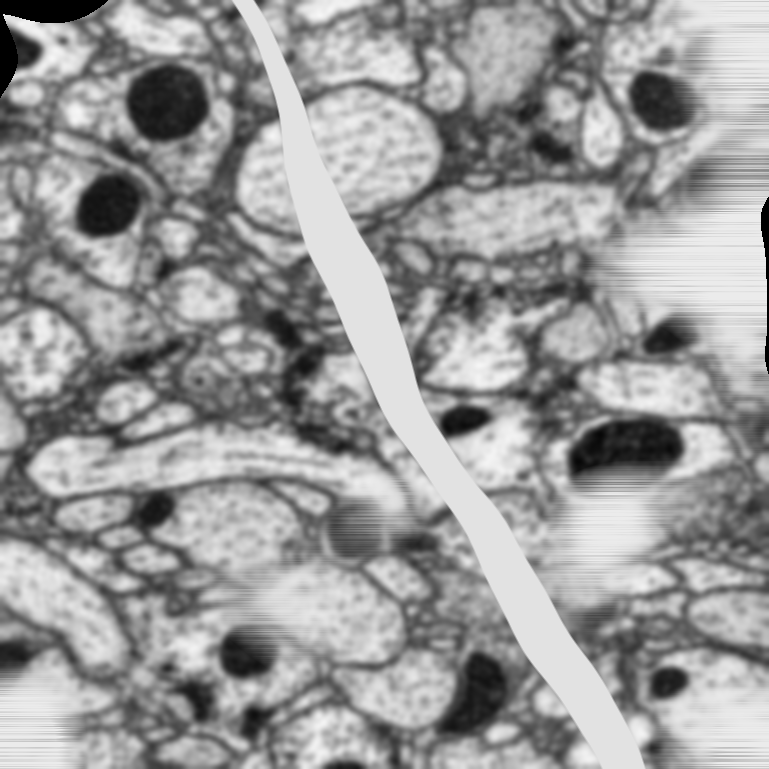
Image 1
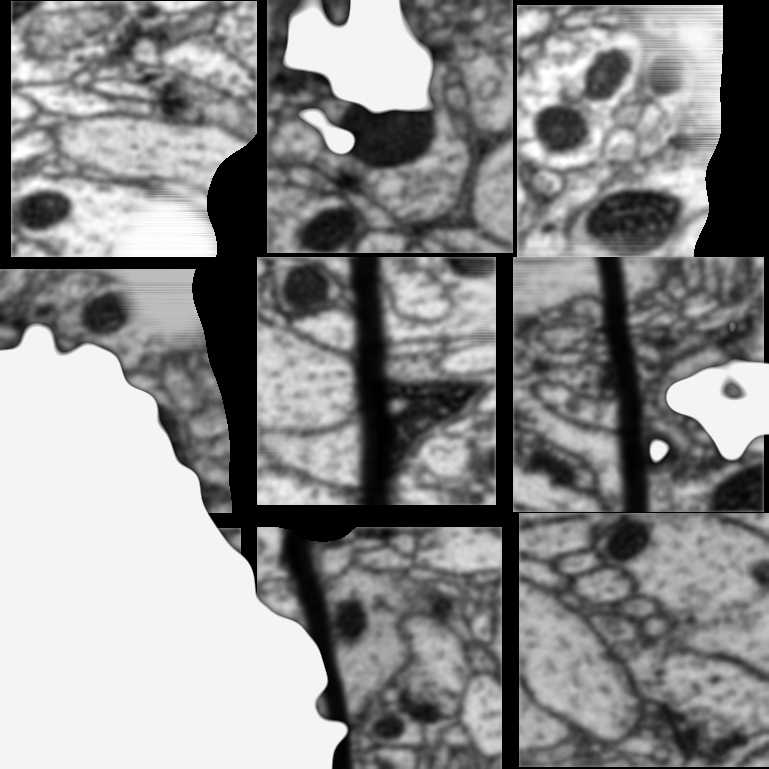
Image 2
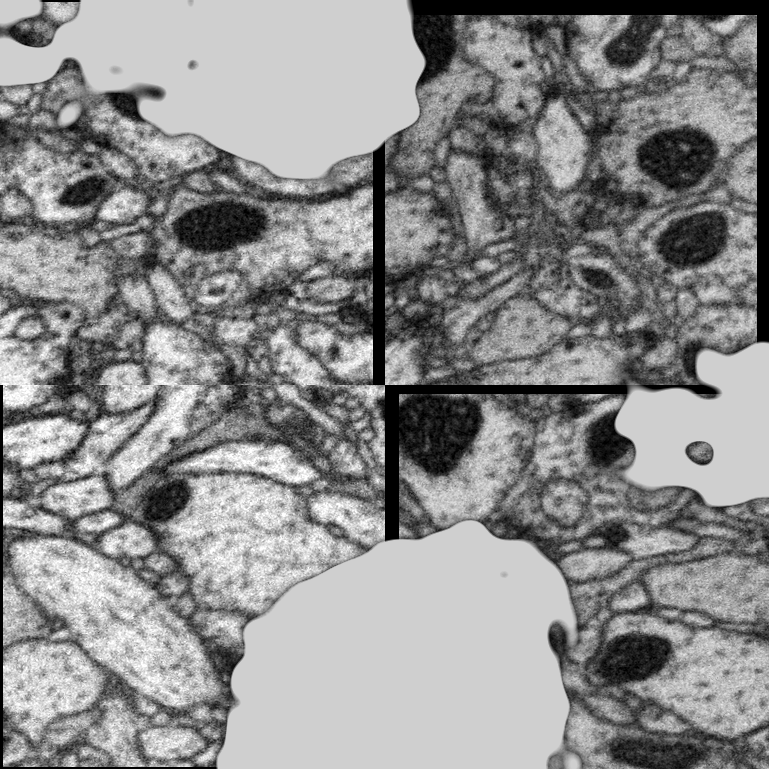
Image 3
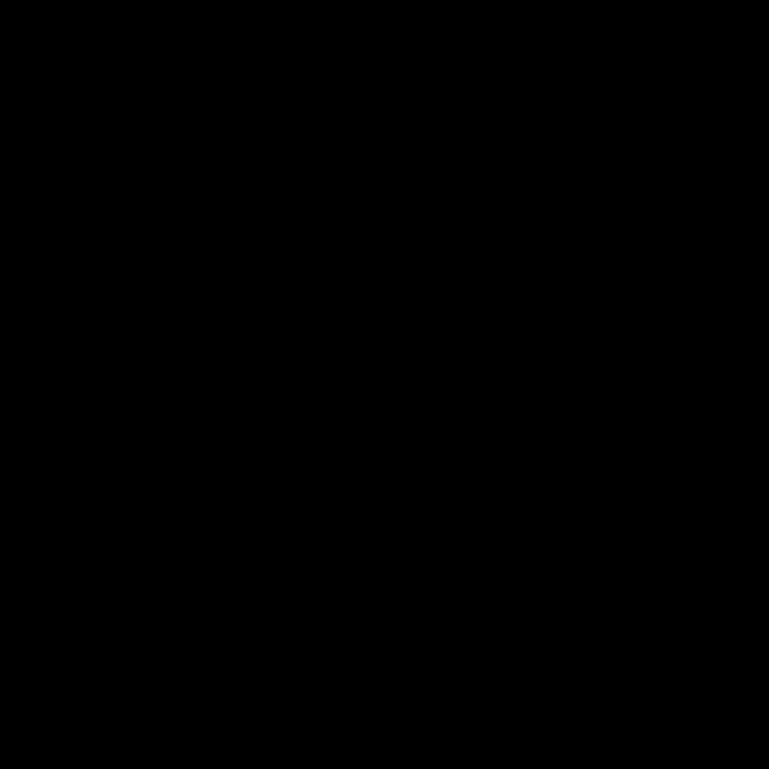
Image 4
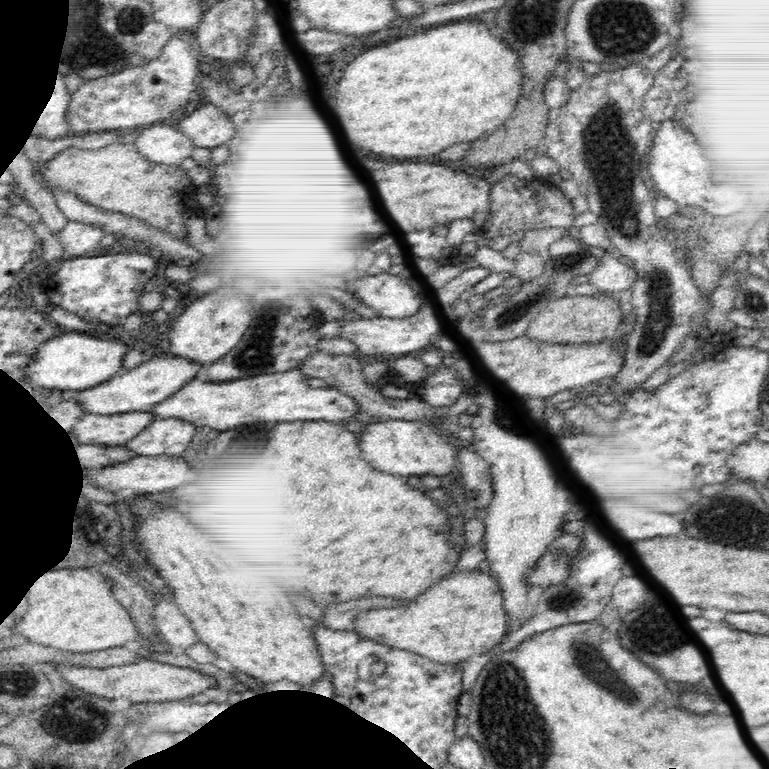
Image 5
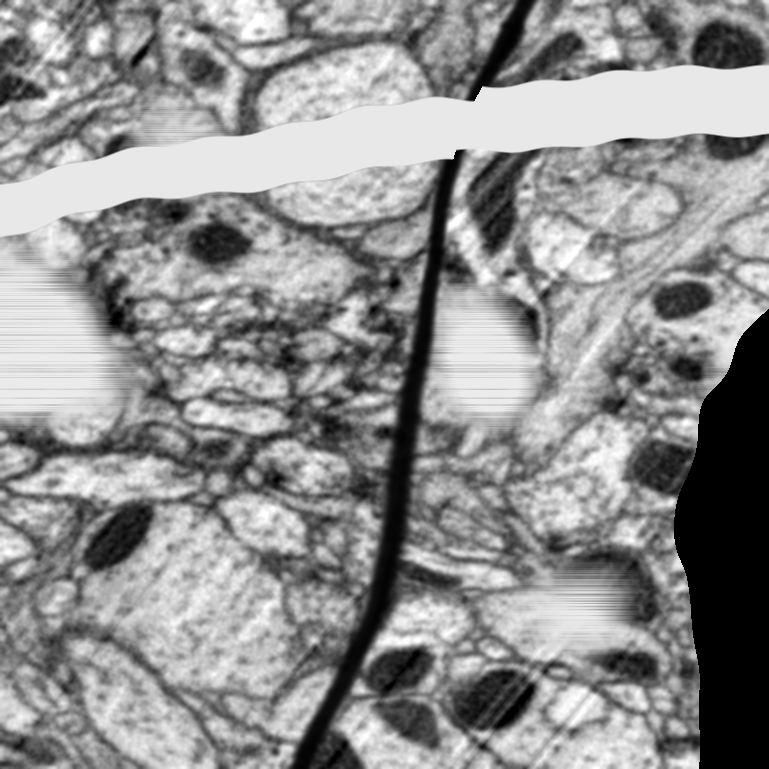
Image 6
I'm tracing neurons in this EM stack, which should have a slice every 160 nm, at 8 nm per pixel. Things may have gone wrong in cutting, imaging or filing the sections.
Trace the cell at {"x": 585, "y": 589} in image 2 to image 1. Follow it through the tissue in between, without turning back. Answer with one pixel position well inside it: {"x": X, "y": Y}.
{"x": 148, "y": 559}

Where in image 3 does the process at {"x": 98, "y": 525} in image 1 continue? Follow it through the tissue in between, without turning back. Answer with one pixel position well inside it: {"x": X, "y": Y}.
{"x": 74, "y": 499}

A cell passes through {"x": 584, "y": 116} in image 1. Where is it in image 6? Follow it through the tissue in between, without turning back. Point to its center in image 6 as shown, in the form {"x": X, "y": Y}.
{"x": 557, "y": 248}

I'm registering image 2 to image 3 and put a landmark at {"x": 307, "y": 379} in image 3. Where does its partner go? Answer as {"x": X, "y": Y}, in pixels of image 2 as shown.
{"x": 534, "y": 430}

